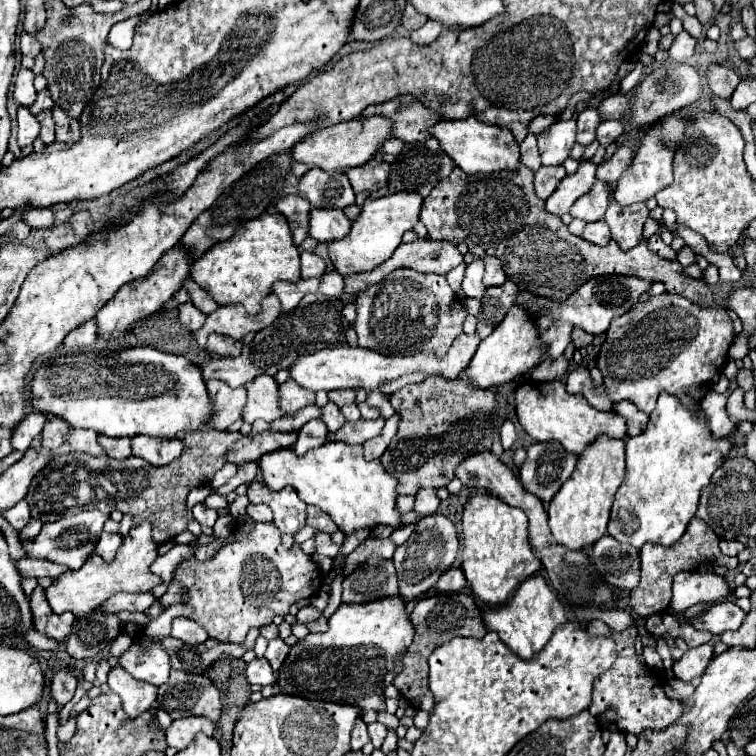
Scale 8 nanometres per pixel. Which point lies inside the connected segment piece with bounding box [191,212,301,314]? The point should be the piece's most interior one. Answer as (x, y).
(241, 270)

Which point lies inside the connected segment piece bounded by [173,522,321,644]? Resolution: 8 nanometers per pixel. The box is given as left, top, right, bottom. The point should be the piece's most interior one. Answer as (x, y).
(246, 584)

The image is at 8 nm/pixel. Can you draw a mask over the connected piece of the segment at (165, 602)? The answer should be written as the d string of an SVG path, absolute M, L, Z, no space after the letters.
M169 584L169 590L159 598L159 602L161 602L161 606L171 606L171 604L177 604L179 602L179 598L183 598L183 592L175 586L175 584Z

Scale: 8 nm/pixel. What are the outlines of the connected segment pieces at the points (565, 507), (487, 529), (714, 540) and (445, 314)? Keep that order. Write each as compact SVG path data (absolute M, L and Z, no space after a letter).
M597 438L597 442L593 446L587 446L583 450L583 454L577 458L575 472L549 502L549 510L547 510L549 512L549 526L551 526L551 532L559 544L563 544L571 550L581 550L581 548L593 546L607 532L609 510L611 510L611 504L615 498L615 492L617 492L619 484L623 482L623 474L625 474L625 442L623 440Z
M473 494L463 510L463 572L473 594L485 604L505 604L511 592L541 568L527 534L527 516L491 494Z
M697 516L689 522L685 534L673 546L655 546L655 544L647 542L645 546L641 546L641 582L637 588L631 590L633 612L641 618L647 618L649 614L667 610L667 606L671 602L673 576L681 570L695 570L701 564L709 564L709 562L723 562L729 566L729 570L737 568L737 558L727 558L721 554L719 536L713 530L709 530L709 526L705 522L701 522L701 518L697 518Z
M409 268L393 270L389 278L383 278L379 284L369 286L365 292L357 296L355 306L357 306L355 330L359 336L359 346L373 348L379 354L389 356L409 356L419 354L421 350L433 350L433 354L441 358L441 354L447 354L449 346L453 344L453 338L457 338L457 334L463 332L463 320L467 316L461 300L451 292L445 276L421 274Z

